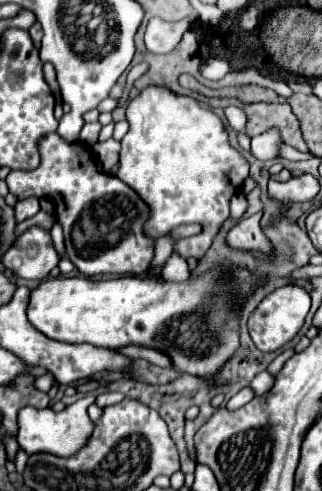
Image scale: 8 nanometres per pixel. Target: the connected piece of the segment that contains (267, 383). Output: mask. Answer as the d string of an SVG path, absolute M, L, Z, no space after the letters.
M259 373L249 386L255 391L256 396L263 395L263 393L267 393L273 387L273 377L269 373Z

